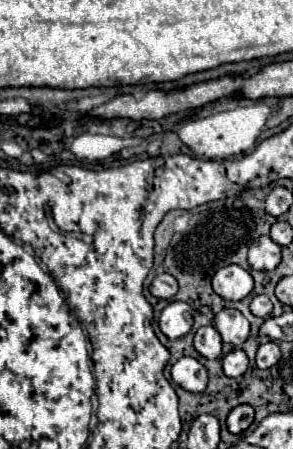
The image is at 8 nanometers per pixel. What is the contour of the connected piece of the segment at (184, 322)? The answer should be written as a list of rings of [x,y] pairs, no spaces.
[[[171,301],[159,317],[159,327],[169,339],[187,335],[193,327],[193,309],[183,301]]]

